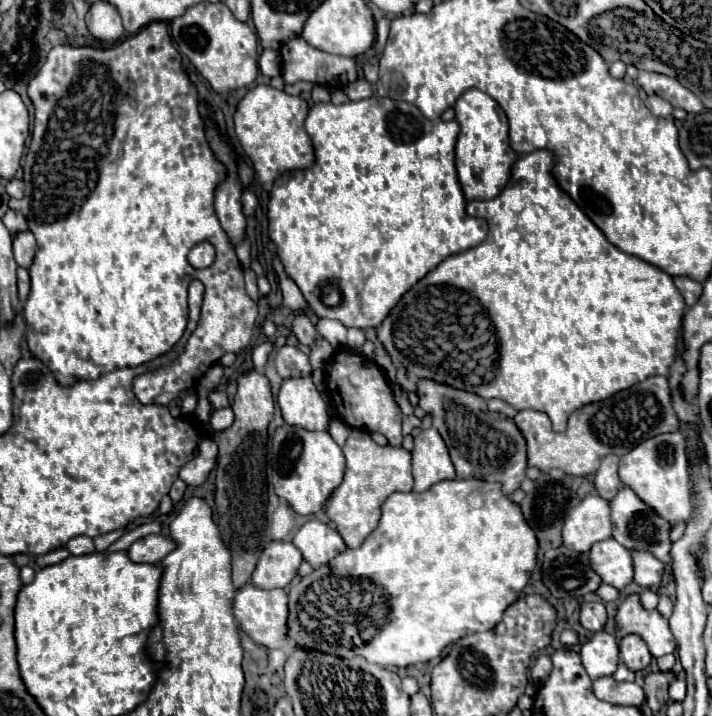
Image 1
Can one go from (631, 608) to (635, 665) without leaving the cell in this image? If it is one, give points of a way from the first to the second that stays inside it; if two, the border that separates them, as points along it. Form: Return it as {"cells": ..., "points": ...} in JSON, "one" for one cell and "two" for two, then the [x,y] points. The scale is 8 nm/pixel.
{"cells":"two","points":[[619,642],[629,634],[640,635],[646,642],[648,651],[654,658],[654,661]]}

